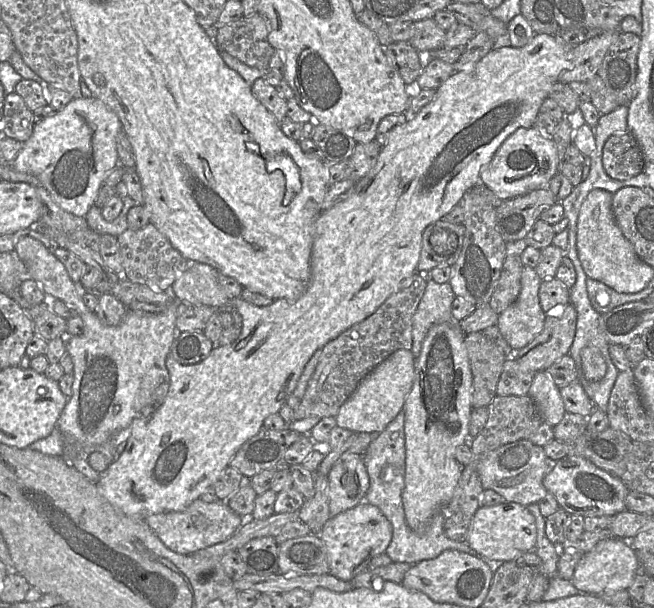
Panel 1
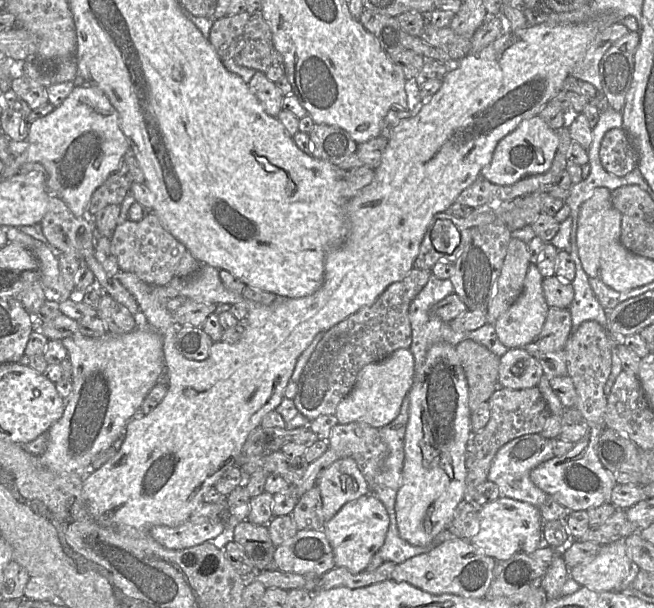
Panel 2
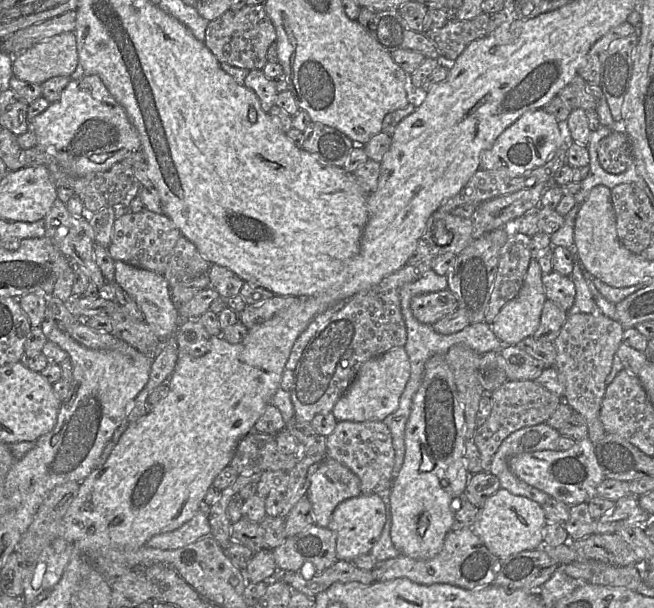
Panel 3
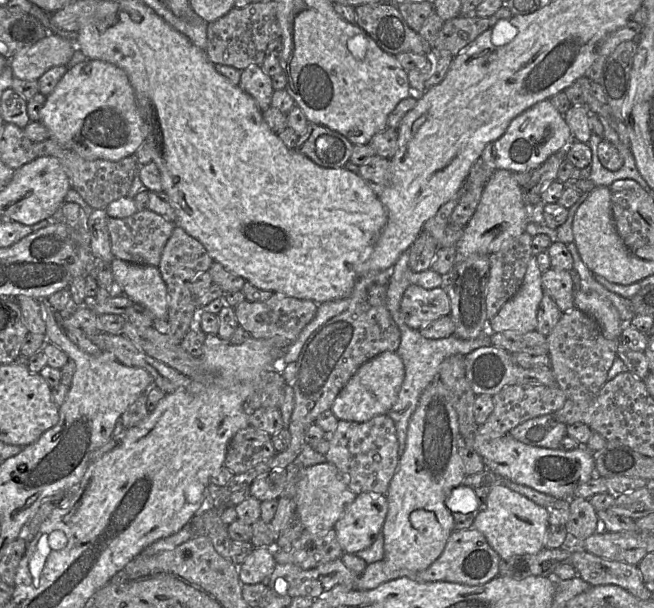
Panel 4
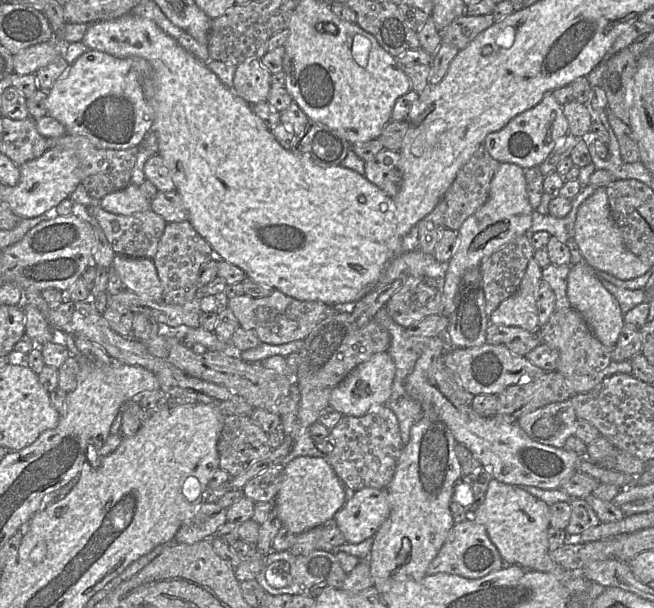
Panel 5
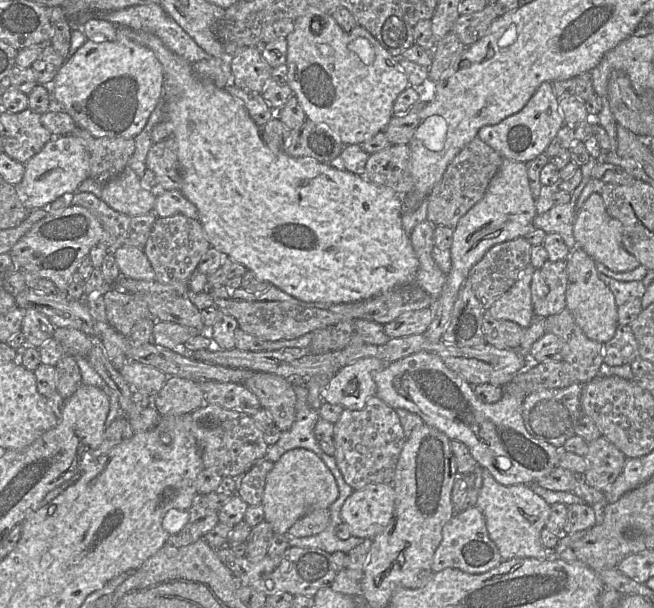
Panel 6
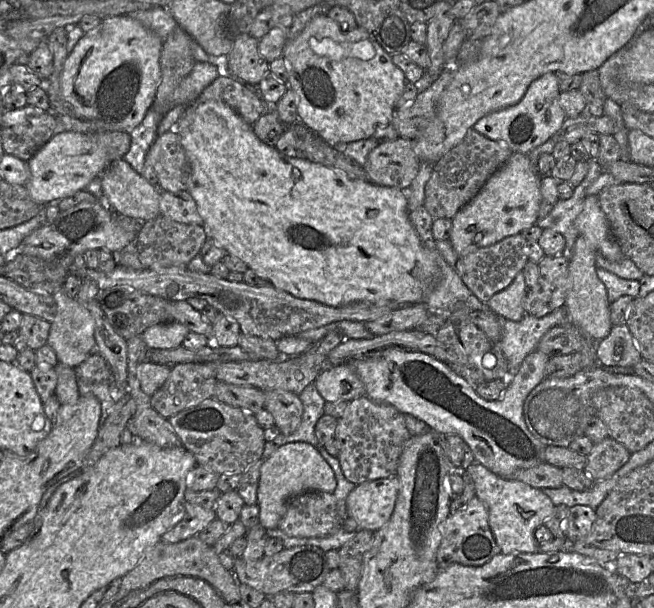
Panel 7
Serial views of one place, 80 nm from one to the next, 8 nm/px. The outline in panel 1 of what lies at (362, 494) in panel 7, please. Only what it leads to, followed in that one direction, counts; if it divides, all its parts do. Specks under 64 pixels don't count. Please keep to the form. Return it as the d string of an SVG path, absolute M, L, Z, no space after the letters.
M363 501L331 517L318 535L326 547L329 573L340 580L350 581L367 569L372 558L385 553L392 539L392 526L376 506Z

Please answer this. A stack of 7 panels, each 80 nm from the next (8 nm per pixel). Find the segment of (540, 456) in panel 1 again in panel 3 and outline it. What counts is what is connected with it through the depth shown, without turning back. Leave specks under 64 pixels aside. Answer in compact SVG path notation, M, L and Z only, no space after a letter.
M547 423L524 427L513 432L499 446L491 461L489 472L498 478L501 488L533 500L541 506L544 505L550 496L516 477L509 468L509 460L521 453L558 450L560 436L559 431Z

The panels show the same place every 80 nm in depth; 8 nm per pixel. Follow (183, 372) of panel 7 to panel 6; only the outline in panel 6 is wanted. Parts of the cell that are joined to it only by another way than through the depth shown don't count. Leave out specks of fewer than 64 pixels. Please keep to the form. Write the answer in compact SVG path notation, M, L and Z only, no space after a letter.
M168 376L165 385L155 396L155 409L162 417L190 414L204 404L205 398L199 384L177 376Z

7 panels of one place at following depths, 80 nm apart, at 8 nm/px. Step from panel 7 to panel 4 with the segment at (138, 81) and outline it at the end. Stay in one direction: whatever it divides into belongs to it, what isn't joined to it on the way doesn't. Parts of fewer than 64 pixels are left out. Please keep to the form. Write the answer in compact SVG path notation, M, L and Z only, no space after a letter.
M87 59L78 63L62 77L40 110L39 121L48 129L50 138L64 149L88 161L119 161L134 155L146 142L146 129L134 89L124 70L103 60Z

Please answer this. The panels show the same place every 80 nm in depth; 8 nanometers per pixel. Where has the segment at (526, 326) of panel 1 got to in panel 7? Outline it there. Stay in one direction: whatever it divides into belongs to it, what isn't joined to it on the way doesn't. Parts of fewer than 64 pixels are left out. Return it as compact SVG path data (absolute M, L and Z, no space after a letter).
M520 272L507 288L490 298L488 305L497 316L511 321L520 321L525 314L528 314L524 309L526 294L527 285L523 273Z

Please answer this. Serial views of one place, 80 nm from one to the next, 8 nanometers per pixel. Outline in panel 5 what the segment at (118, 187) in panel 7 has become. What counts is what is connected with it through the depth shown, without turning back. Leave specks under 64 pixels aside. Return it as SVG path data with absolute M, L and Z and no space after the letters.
M130 183L124 189L112 192L100 200L107 212L130 216L150 209L151 200L142 193L140 186Z

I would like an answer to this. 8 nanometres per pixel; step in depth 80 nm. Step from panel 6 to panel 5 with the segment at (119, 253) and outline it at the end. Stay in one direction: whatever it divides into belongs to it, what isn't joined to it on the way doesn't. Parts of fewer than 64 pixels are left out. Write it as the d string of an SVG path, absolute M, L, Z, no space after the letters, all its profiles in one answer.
M115 255L112 267L120 276L124 289L163 301L163 288L153 260Z

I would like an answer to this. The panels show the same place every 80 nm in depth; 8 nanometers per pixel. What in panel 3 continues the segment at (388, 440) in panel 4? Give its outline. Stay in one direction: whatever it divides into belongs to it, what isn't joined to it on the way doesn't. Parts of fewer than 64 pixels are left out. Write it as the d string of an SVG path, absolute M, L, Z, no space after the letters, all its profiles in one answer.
M338 421L333 432L326 437L326 457L349 468L360 480L361 494L388 494L392 485L392 470L395 451L389 428L383 421L352 422Z

